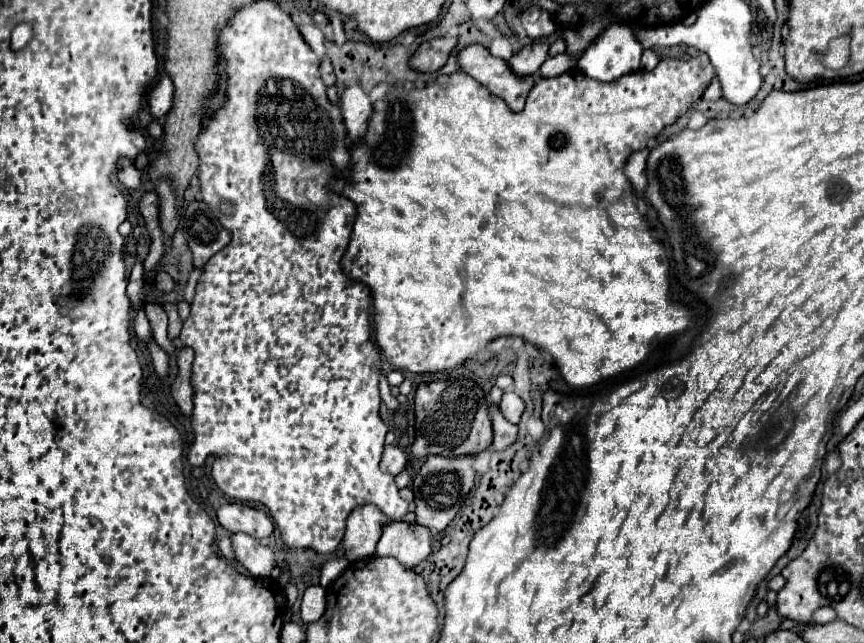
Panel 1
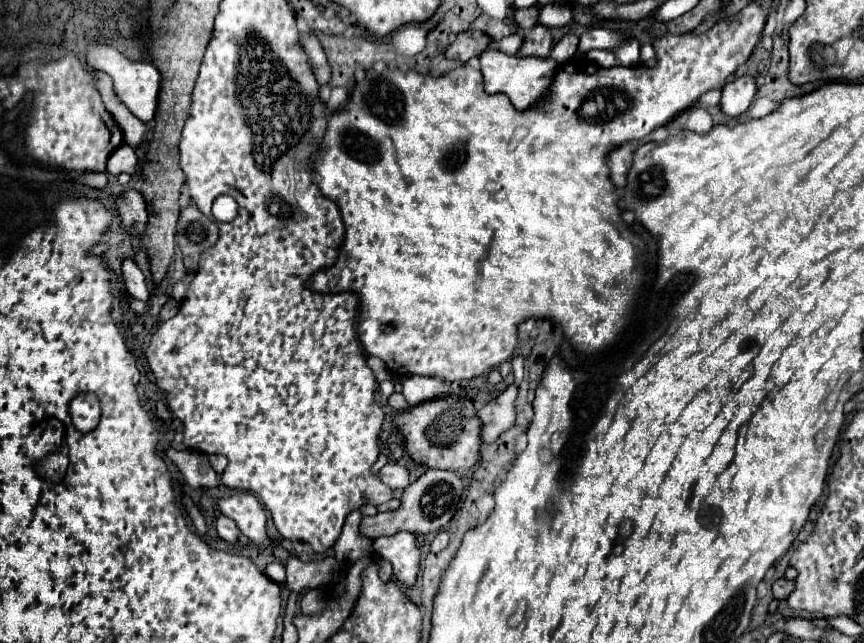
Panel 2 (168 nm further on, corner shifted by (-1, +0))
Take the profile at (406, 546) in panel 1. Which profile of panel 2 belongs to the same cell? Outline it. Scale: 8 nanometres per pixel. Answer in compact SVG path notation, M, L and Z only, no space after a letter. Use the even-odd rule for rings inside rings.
M395 533L391 537L379 537L373 541L373 549L377 555L391 561L395 579L401 585L405 587L415 585L421 553L411 533Z

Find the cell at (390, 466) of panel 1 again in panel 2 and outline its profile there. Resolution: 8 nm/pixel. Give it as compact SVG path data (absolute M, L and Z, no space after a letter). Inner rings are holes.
M389 461L379 471L379 479L391 489L405 489L409 485L409 471L407 471L407 467L403 467L395 461Z

